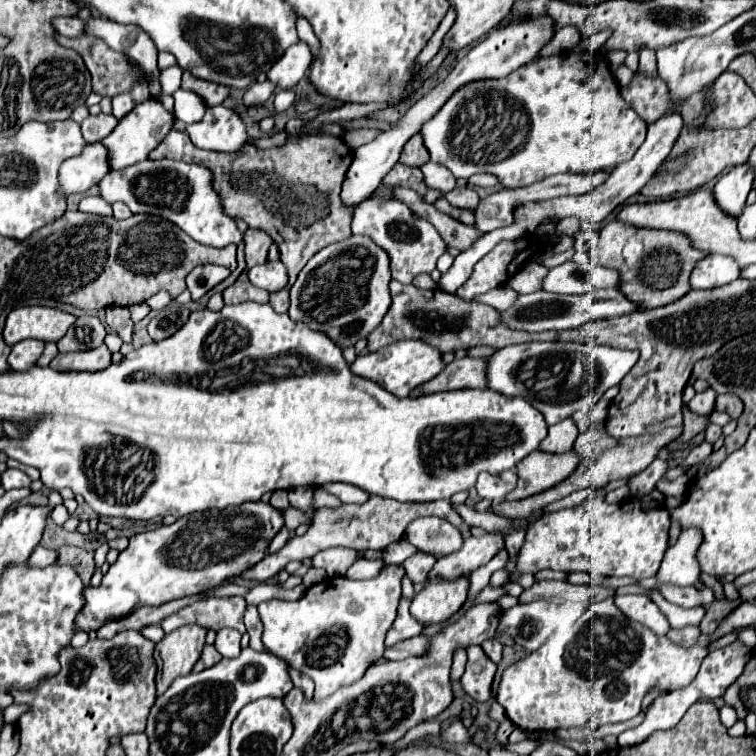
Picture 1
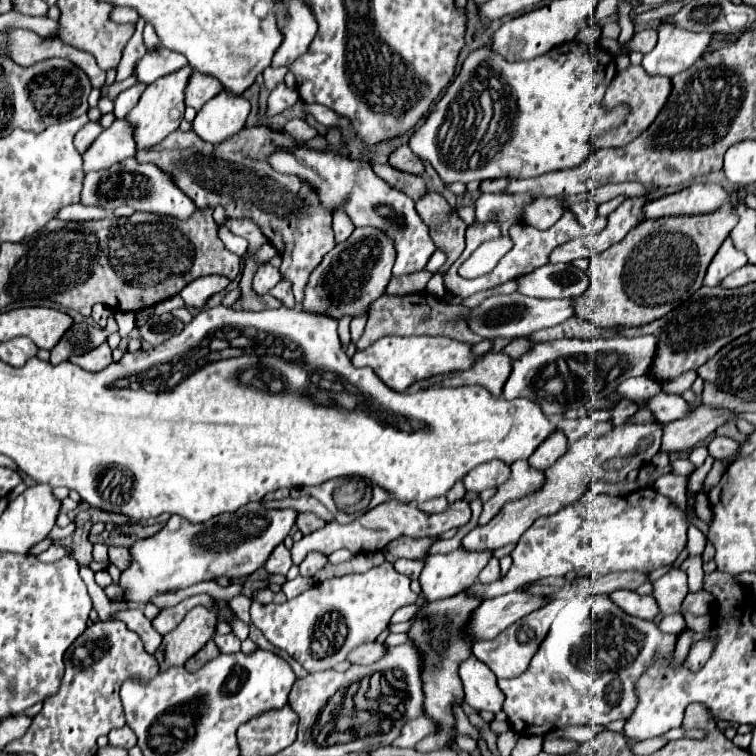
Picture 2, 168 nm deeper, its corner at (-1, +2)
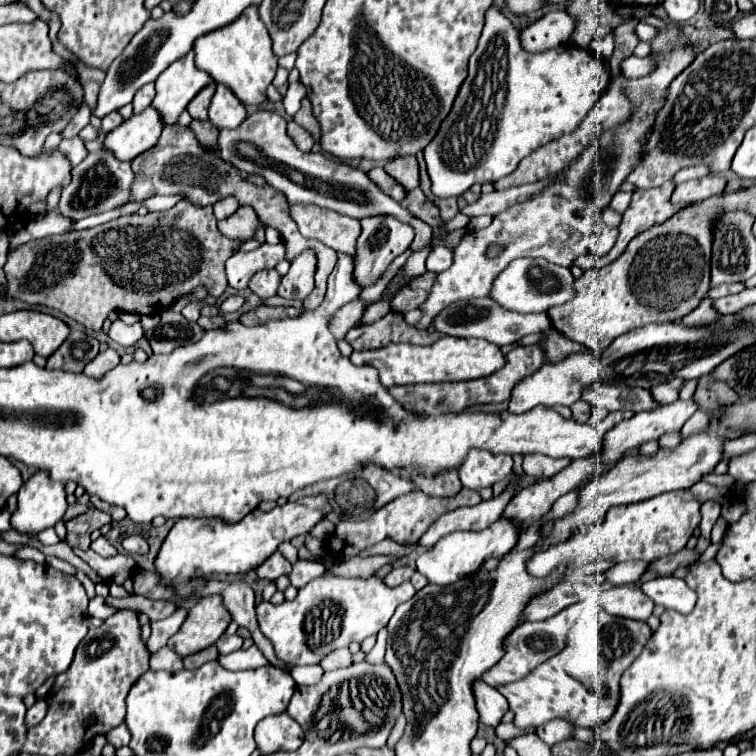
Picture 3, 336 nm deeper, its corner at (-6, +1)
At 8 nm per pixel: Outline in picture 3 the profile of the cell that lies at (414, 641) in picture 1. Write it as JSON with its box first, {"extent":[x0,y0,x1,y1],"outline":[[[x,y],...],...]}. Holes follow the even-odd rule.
{"extent":[319,648,351,672],"outline":[[[343,648],[343,650],[333,650],[333,652],[329,652],[321,662],[319,662],[319,666],[327,672],[327,670],[337,670],[337,668],[345,668],[345,666],[349,666],[351,664],[351,654],[349,654],[349,650],[347,648]]]}

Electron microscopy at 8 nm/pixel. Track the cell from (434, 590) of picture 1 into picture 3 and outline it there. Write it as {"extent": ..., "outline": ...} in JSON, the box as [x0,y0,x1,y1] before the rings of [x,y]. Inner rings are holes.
{"extent":[417,518,521,584],"outline":[[[499,518],[497,522],[493,522],[489,528],[485,530],[467,530],[467,532],[451,532],[449,536],[443,536],[439,540],[439,544],[435,544],[431,550],[423,552],[417,558],[417,570],[431,582],[431,584],[453,584],[455,580],[459,580],[459,576],[467,576],[477,572],[477,568],[489,558],[501,558],[507,552],[513,550],[513,546],[519,540],[521,534],[521,524],[515,520],[507,520],[507,518]]]}

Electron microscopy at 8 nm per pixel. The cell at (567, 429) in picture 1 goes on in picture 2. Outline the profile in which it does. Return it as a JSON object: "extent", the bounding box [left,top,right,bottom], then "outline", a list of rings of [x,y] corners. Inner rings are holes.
{"extent":[528,429,568,471],"outline":[[[556,429],[528,459],[532,467],[538,467],[540,471],[546,471],[550,465],[554,465],[554,461],[564,455],[568,449],[568,439],[564,435],[562,429]]]}

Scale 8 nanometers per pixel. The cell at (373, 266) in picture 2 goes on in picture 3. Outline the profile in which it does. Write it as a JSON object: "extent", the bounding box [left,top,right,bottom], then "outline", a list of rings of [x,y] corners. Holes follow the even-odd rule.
{"extent":[355,216,415,286],"outline":[[[369,216],[369,218],[361,220],[361,226],[363,226],[363,232],[361,232],[359,244],[357,244],[355,280],[359,280],[361,286],[369,286],[375,280],[379,280],[379,276],[383,274],[383,270],[387,270],[387,266],[391,264],[393,258],[397,258],[411,246],[415,230],[409,224],[399,222],[395,216]]]}

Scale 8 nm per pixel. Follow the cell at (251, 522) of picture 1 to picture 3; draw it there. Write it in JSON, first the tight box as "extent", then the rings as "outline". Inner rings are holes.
{"extent":[155,494,331,584],"outline":[[[315,494],[301,498],[297,502],[287,502],[283,506],[275,506],[269,512],[255,510],[249,512],[237,524],[227,524],[221,518],[181,518],[165,538],[155,566],[159,578],[165,584],[187,582],[191,576],[199,574],[225,574],[237,576],[249,570],[255,570],[257,564],[263,564],[283,540],[291,540],[295,536],[305,536],[311,528],[321,522],[331,512],[331,504],[325,494]]]}

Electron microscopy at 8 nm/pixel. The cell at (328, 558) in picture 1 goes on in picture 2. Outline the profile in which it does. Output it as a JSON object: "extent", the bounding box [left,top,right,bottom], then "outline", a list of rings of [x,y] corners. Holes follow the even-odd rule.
{"extent":[300,551,328,577],"outline":[[[310,551],[306,555],[306,559],[300,563],[300,575],[306,575],[306,577],[312,577],[316,571],[320,571],[324,565],[328,563],[328,557],[320,551]]]}

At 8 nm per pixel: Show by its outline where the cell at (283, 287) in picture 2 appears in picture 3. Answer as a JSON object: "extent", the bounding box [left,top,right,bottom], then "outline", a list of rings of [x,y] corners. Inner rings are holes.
{"extent":[279,250,317,300],"outline":[[[303,250],[293,262],[289,272],[281,278],[279,296],[303,300],[313,288],[313,276],[317,268],[317,256],[313,250]]]}

